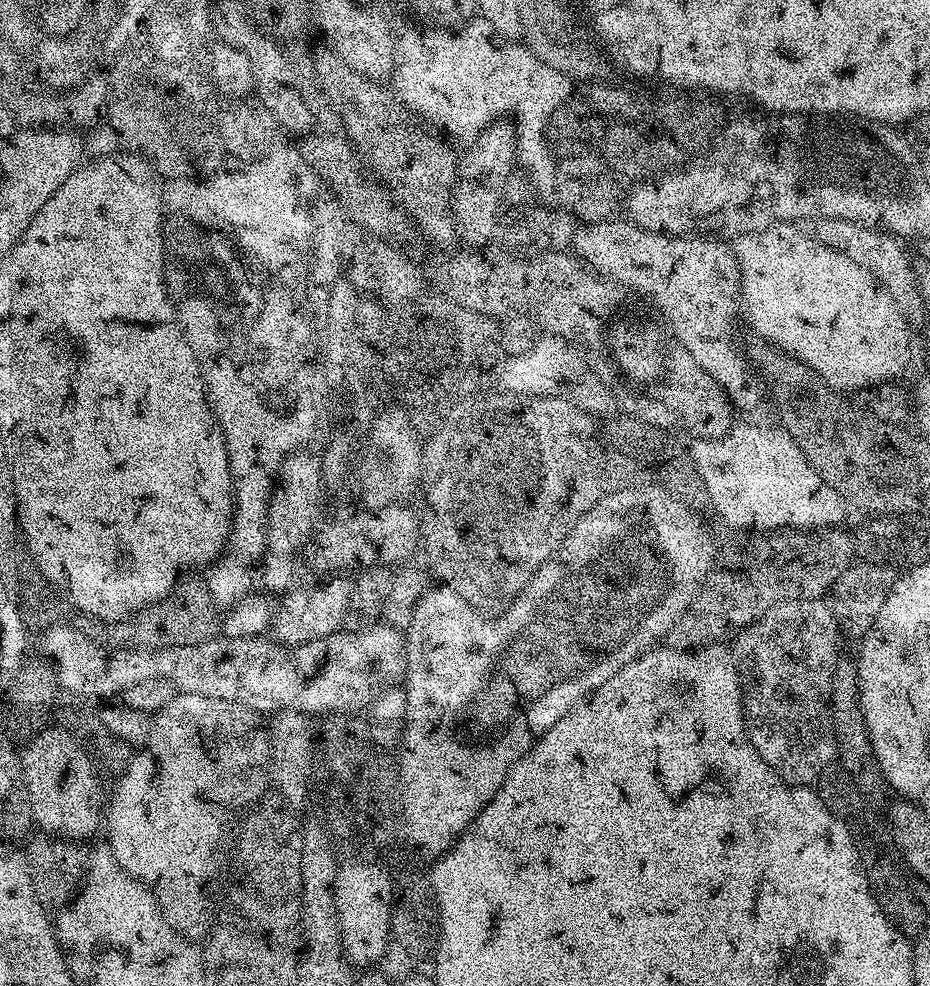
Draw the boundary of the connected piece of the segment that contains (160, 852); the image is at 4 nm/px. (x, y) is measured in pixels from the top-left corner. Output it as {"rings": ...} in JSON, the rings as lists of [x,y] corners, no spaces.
{"rings":[[[176,694],[169,704],[160,708],[160,713],[152,716],[152,729],[150,738],[144,747],[135,753],[136,756],[128,764],[128,769],[120,776],[116,789],[112,792],[112,801],[106,804],[106,832],[108,828],[108,840],[106,846],[114,854],[118,866],[126,870],[145,888],[151,892],[156,900],[156,907],[164,915],[164,920],[174,929],[179,936],[189,942],[200,942],[207,937],[214,923],[214,904],[208,897],[208,883],[224,868],[224,863],[229,863],[230,853],[234,848],[234,837],[238,832],[238,825],[242,817],[253,806],[265,799],[264,791],[270,784],[270,765],[272,761],[272,743],[269,740],[269,729],[260,725],[261,717],[248,708],[236,705],[234,702],[219,701],[218,698],[202,697],[201,694]]]}

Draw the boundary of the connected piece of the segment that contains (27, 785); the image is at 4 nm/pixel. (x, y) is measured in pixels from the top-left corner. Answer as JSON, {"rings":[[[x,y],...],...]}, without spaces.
{"rings":[[[50,728],[32,736],[27,741],[28,749],[22,752],[22,775],[24,789],[28,792],[28,805],[32,808],[35,827],[40,827],[41,833],[84,842],[87,836],[102,828],[100,784],[83,746],[70,733]]]}

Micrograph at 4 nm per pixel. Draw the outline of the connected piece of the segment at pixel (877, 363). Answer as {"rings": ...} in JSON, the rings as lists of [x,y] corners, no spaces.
{"rings":[[[792,222],[773,224],[770,228],[763,228],[760,232],[753,232],[750,236],[739,237],[735,241],[734,251],[736,261],[740,267],[740,296],[742,297],[742,312],[748,315],[748,324],[757,333],[759,339],[769,341],[776,345],[781,352],[788,353],[793,360],[800,360],[810,370],[819,374],[820,378],[841,394],[856,394],[861,388],[867,388],[872,382],[880,382],[885,379],[887,372],[900,372],[908,364],[908,344],[904,341],[905,317],[896,309],[896,303],[890,299],[888,293],[876,283],[868,274],[867,268],[858,266],[846,254],[838,254],[832,248],[820,243],[819,240],[799,232],[797,225]]]}

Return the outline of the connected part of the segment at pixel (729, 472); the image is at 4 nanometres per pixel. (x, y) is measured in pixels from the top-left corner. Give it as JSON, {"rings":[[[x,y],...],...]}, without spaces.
{"rings":[[[737,423],[717,440],[696,440],[694,446],[691,445],[690,451],[704,483],[707,503],[748,524],[769,524],[767,527],[772,530],[823,530],[843,525],[845,501],[814,471],[810,462],[806,462],[802,450],[798,450],[798,442],[794,442],[783,427],[775,427],[759,428],[756,424]]]}

